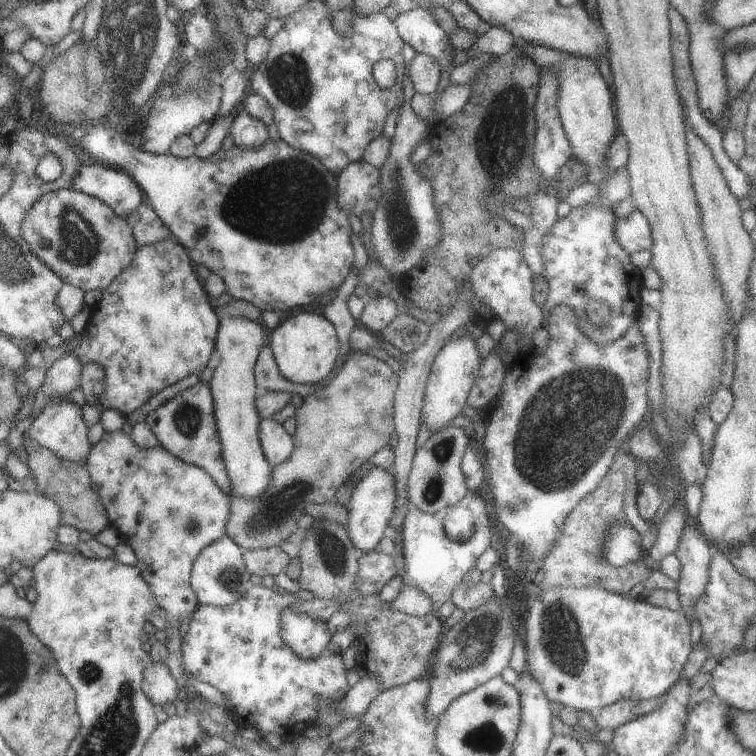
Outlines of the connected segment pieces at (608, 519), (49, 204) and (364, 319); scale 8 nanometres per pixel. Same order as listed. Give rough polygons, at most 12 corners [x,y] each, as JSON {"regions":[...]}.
{"regions":[[[623,448],[564,516],[529,582],[623,595],[651,570],[600,557],[605,529],[626,523],[637,461]],[[69,188],[21,219],[30,251],[64,283],[104,291],[131,262],[132,229]],[[374,296],[357,325],[377,334],[398,313],[394,300]]]}

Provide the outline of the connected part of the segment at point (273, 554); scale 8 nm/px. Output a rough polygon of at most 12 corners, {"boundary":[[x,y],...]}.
{"boundary":[[277,545],[243,553],[247,572],[275,576],[290,556]]}

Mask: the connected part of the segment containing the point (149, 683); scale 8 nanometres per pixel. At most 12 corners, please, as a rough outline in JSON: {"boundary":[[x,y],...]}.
{"boundary":[[150,662],[140,689],[153,705],[177,698],[179,688],[165,664]]}

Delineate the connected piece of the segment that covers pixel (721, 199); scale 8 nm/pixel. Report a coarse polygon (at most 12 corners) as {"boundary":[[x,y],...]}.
{"boundary":[[686,122],[690,179],[727,312],[754,243],[711,151]]}

